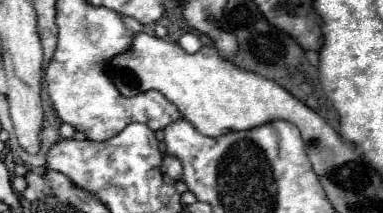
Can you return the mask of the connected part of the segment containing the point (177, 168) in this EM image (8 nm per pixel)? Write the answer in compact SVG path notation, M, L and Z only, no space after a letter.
M163 157L163 163L161 163L161 171L165 175L169 175L171 179L179 181L183 177L183 165L175 159L175 157Z

